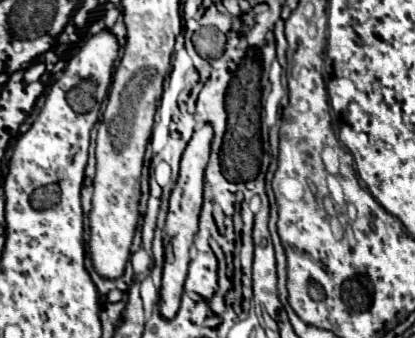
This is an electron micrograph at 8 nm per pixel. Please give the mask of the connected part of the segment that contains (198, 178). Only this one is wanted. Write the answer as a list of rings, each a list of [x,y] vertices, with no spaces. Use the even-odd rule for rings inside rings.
[[[204,124],[202,128],[194,130],[192,140],[188,142],[184,154],[180,160],[180,176],[176,180],[176,186],[170,194],[170,208],[166,218],[166,262],[164,262],[164,274],[162,274],[162,288],[160,288],[160,314],[164,320],[170,320],[176,316],[180,308],[180,296],[184,290],[184,280],[188,272],[188,250],[192,246],[192,238],[196,234],[199,225],[200,208],[202,208],[202,186],[204,186],[204,168],[210,154],[210,140],[214,132],[210,124]]]

